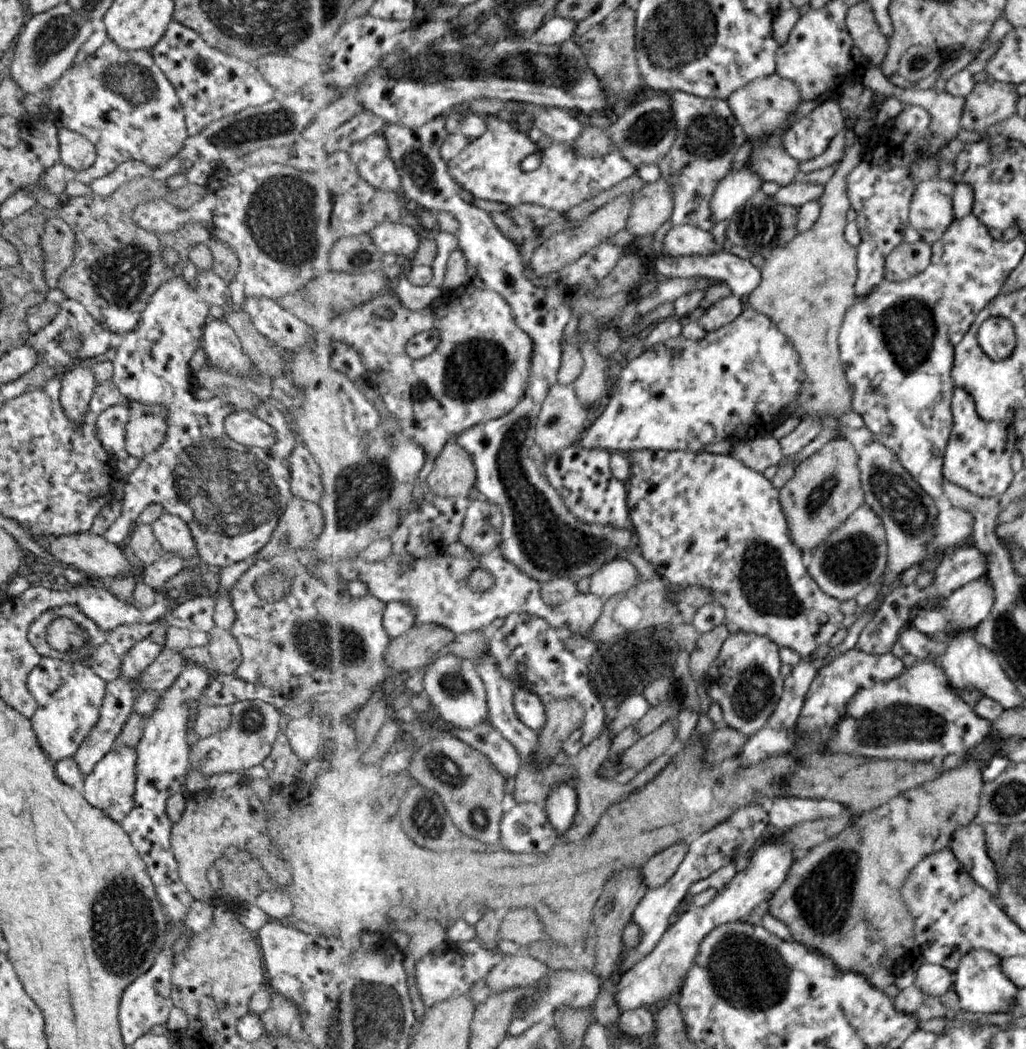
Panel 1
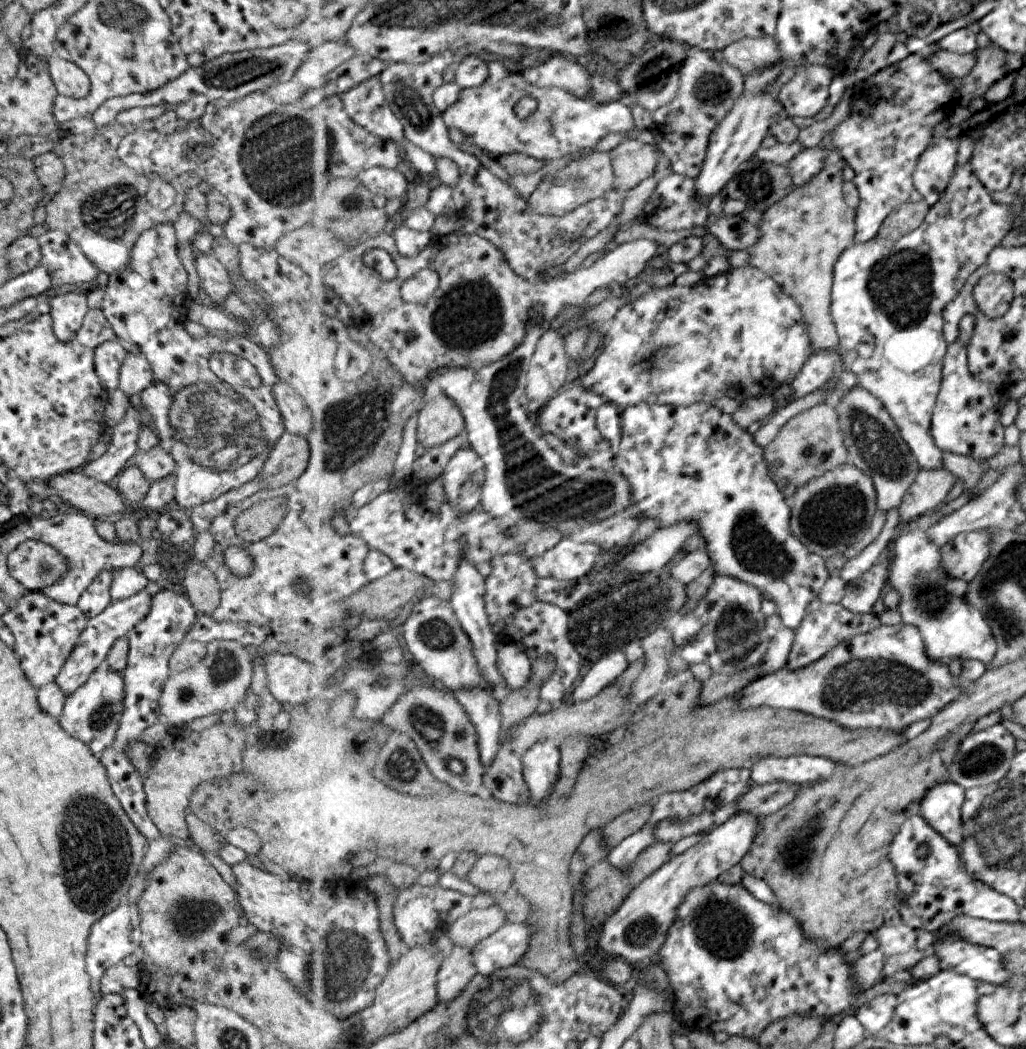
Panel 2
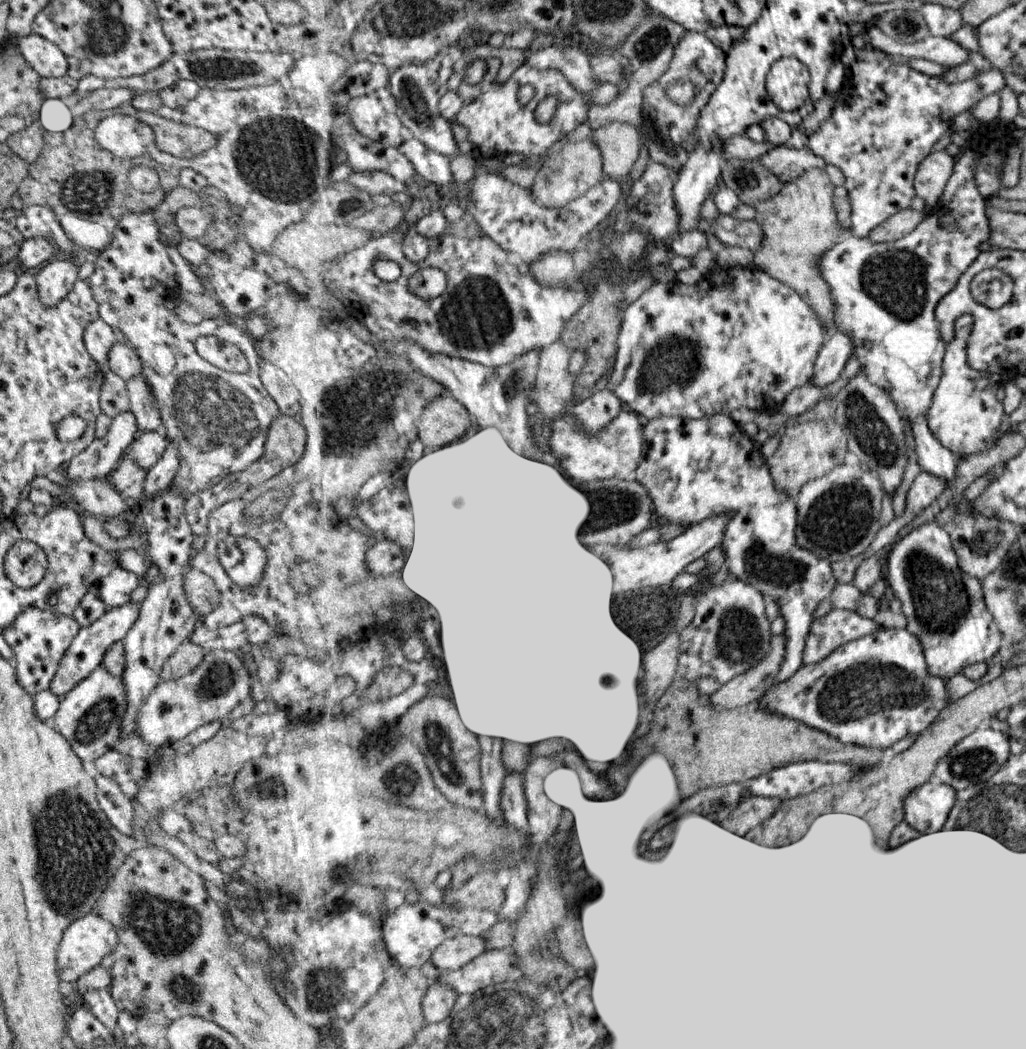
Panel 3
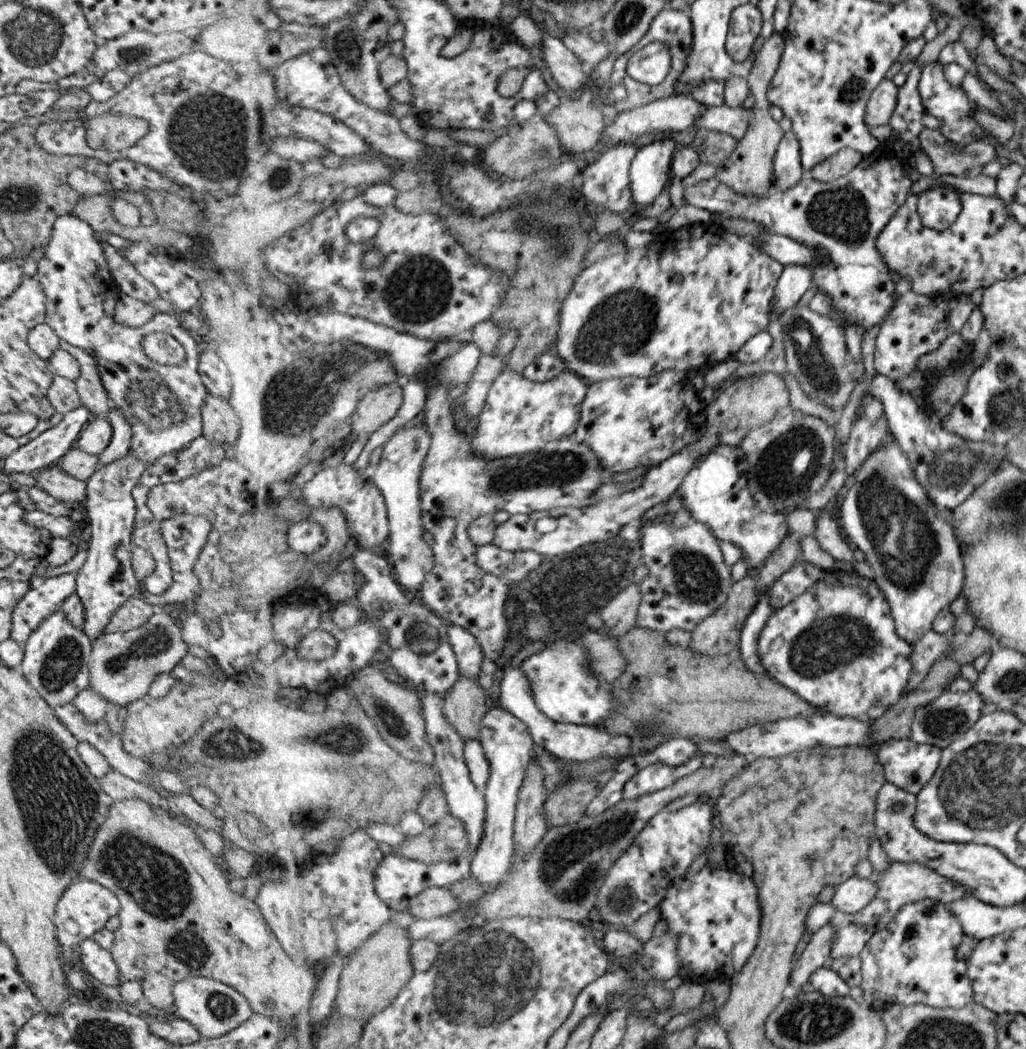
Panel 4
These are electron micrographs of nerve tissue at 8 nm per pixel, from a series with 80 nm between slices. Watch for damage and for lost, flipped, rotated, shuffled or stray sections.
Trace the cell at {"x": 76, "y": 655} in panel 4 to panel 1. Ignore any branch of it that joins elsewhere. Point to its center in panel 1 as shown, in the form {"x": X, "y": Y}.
{"x": 110, "y": 787}

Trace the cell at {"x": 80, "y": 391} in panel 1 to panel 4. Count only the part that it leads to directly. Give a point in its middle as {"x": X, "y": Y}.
{"x": 1, "y": 279}

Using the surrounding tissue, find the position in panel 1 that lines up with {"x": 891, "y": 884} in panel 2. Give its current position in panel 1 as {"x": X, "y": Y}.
{"x": 917, "y": 924}

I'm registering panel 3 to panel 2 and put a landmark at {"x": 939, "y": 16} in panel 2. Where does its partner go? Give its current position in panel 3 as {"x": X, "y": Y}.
{"x": 927, "y": 32}

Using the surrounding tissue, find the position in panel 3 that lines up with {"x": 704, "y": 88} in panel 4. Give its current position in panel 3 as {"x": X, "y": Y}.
{"x": 740, "y": 125}

